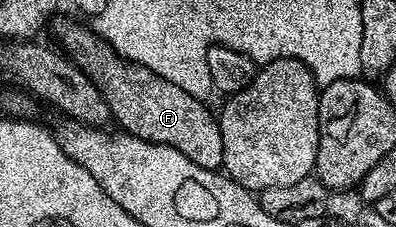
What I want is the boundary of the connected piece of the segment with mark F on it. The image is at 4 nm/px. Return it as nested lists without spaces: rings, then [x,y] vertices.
[[[79,25],[73,26],[64,35],[63,45],[66,56],[70,57],[87,74],[90,81],[99,88],[101,95],[107,100],[107,106],[111,109],[114,124],[119,124],[116,126],[122,132],[132,133],[134,137],[140,137],[143,141],[173,147],[177,151],[181,151],[181,155],[193,159],[193,163],[197,163],[197,167],[218,170],[222,166],[223,144],[221,143],[219,123],[216,114],[210,113],[204,102],[189,95],[189,91],[181,91],[181,87],[177,83],[169,83],[169,79],[149,71],[145,66],[130,64],[124,57],[119,56],[118,52],[112,49],[106,41],[102,40],[94,28],[82,29]]]

